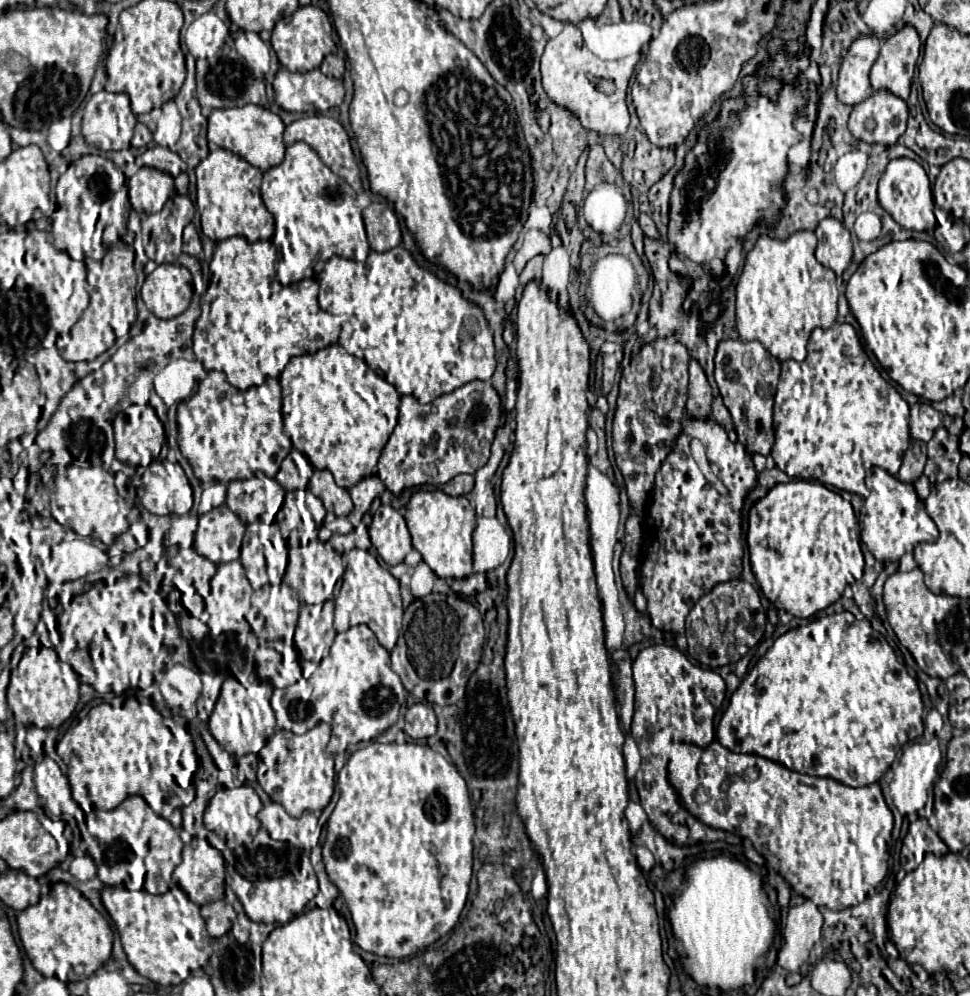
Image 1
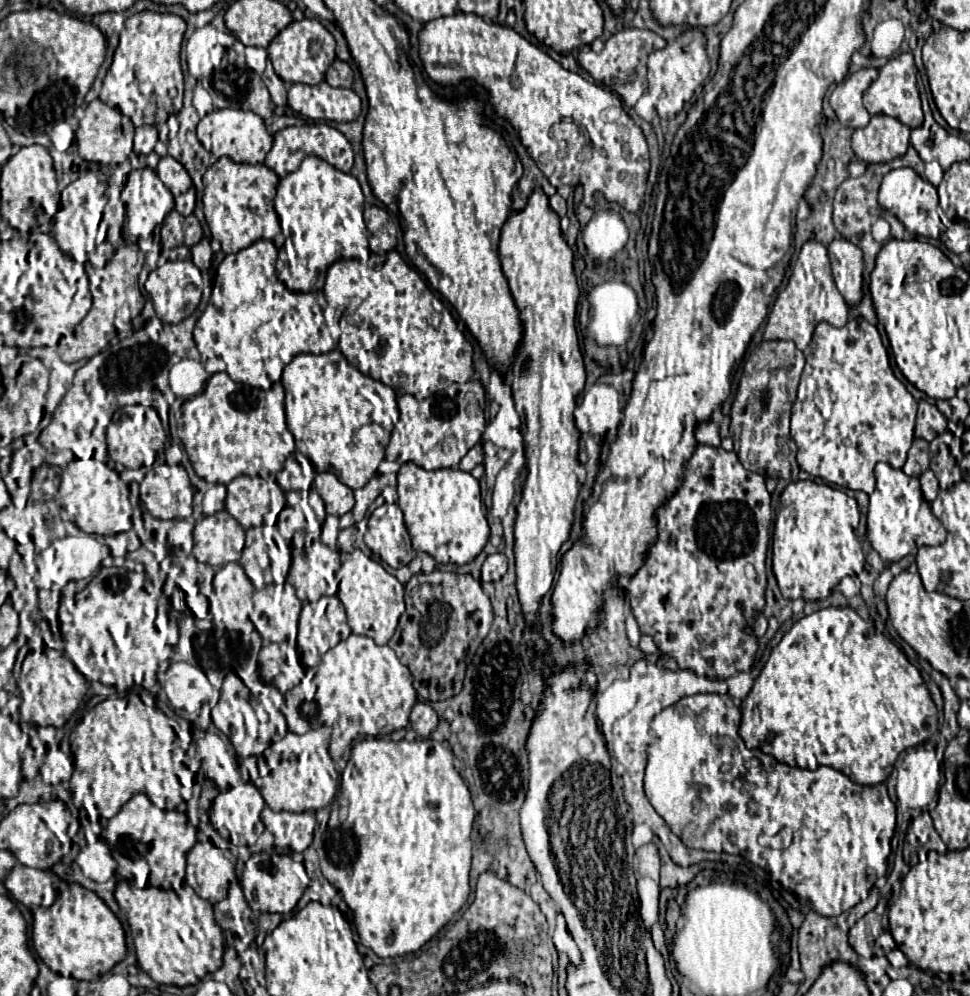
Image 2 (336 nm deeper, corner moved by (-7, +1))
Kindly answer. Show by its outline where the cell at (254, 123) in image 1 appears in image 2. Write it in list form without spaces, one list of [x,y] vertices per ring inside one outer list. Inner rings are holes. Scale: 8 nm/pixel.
[[[229,108],[209,112],[197,124],[197,138],[205,148],[209,148],[209,152],[215,158],[227,156],[233,162],[247,162],[247,164],[263,162],[267,152],[271,150],[271,144],[273,144],[273,136],[267,132],[263,118],[259,118],[255,112],[229,110]]]

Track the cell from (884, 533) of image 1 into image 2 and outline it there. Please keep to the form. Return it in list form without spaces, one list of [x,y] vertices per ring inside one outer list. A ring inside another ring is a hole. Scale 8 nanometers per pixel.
[[[885,462],[875,466],[877,488],[869,500],[869,516],[867,516],[867,538],[881,560],[887,564],[899,562],[907,554],[915,554],[921,546],[937,546],[945,540],[947,530],[933,516],[931,506],[923,500],[923,492],[919,488],[919,480],[903,474],[903,470],[895,470]]]

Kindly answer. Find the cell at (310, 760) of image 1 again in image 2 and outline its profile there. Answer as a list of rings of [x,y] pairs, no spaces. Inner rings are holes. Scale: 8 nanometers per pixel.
[[[329,726],[309,730],[301,736],[287,732],[283,740],[271,744],[271,748],[267,748],[267,752],[257,758],[259,790],[273,812],[319,810],[332,803],[339,787],[339,774],[329,756],[329,736]]]

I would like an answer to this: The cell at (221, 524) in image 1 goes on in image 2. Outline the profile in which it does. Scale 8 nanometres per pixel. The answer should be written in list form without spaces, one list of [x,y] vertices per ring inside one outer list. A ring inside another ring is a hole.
[[[219,510],[215,516],[205,516],[195,524],[193,540],[193,556],[203,564],[219,568],[241,558],[245,530],[229,512]]]

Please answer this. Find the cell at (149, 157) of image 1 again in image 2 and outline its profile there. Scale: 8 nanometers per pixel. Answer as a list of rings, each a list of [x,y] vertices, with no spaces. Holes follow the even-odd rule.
[[[171,156],[161,158],[159,168],[157,168],[157,176],[159,176],[159,180],[163,180],[163,184],[167,184],[167,188],[171,190],[173,196],[187,192],[193,186],[187,170]]]

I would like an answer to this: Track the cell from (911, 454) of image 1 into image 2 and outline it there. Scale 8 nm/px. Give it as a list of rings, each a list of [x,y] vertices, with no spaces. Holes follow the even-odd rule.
[[[917,438],[909,450],[903,472],[907,476],[921,476],[929,468],[929,442]]]

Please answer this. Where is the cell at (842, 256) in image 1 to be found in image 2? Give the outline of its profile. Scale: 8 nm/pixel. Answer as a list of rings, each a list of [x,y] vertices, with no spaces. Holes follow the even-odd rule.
[[[845,238],[829,244],[829,258],[835,284],[849,306],[857,306],[863,298],[863,252]]]

